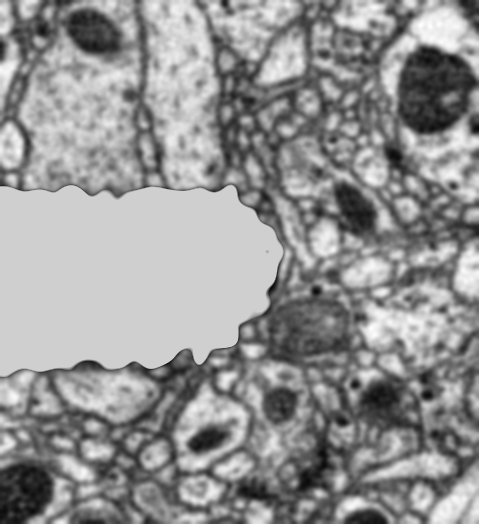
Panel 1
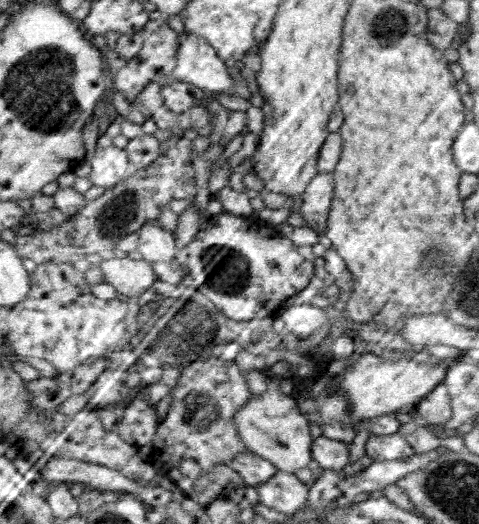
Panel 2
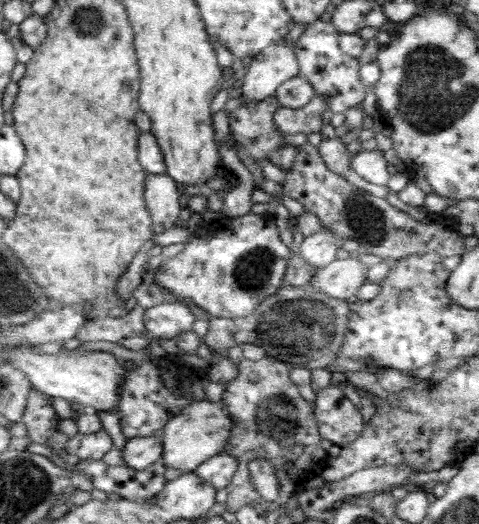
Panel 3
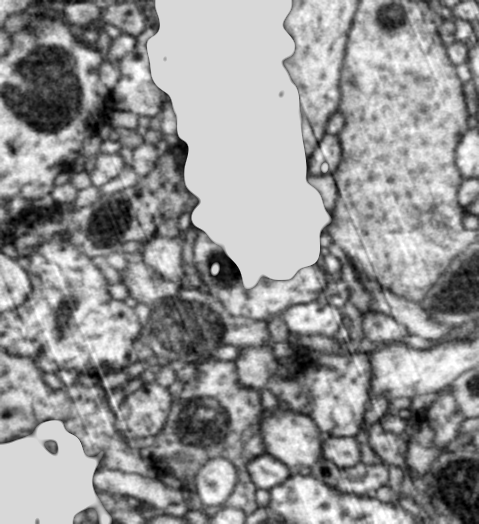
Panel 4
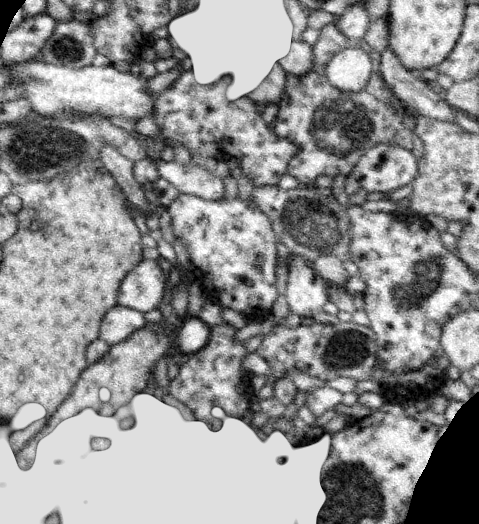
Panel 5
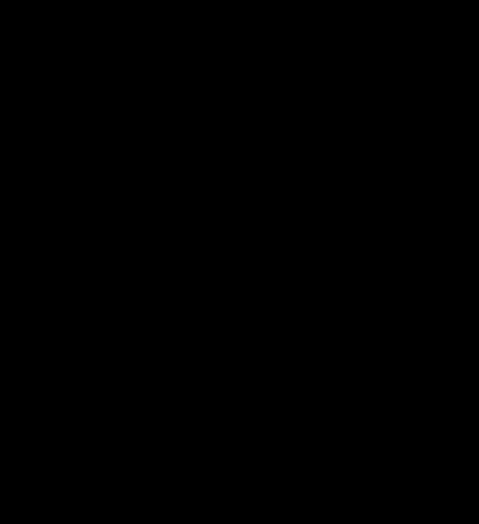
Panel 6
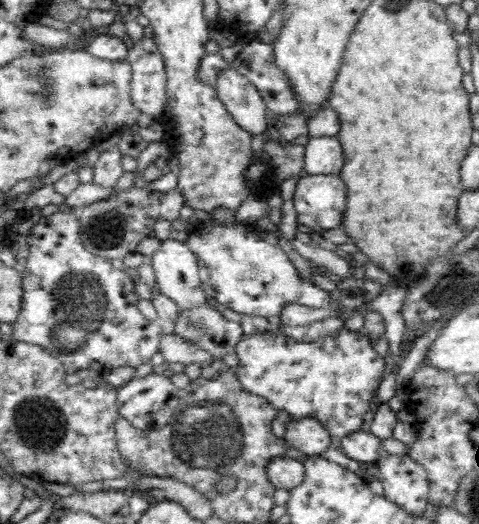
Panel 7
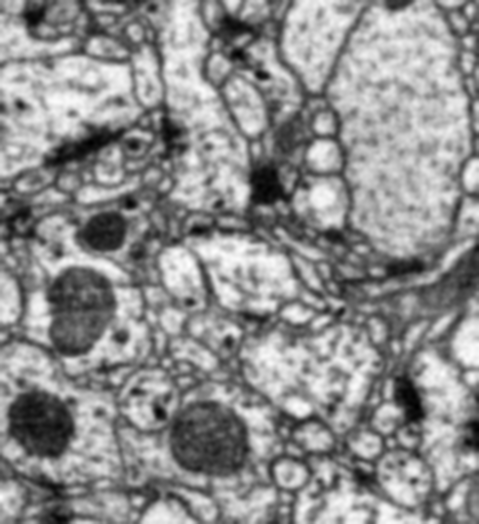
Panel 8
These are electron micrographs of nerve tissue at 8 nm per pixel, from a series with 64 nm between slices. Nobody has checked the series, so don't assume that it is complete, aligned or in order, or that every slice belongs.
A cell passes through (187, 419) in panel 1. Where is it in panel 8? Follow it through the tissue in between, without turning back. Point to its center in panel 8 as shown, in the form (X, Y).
(313, 437)

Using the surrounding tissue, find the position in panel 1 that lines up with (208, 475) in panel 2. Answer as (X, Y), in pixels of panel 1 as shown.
(270, 475)

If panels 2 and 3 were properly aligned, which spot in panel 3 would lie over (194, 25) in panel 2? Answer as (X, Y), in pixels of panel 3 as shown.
(284, 25)

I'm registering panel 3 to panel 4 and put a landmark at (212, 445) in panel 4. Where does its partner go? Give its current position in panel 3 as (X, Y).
(266, 445)

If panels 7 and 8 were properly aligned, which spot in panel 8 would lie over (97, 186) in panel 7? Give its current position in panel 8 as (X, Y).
(97, 186)

